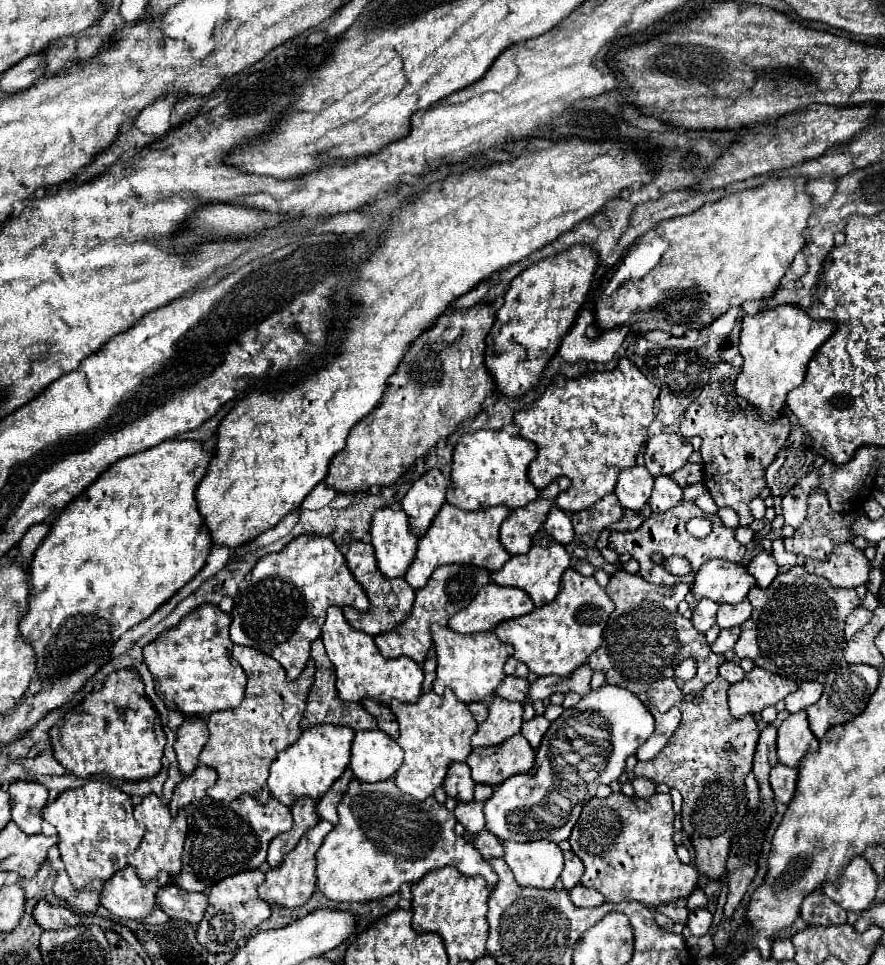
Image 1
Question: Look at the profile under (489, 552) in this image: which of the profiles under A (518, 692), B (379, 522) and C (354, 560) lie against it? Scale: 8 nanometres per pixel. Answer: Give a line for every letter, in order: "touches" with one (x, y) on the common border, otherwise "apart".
A: apart
B: touches (413, 558)
C: touches (409, 584)

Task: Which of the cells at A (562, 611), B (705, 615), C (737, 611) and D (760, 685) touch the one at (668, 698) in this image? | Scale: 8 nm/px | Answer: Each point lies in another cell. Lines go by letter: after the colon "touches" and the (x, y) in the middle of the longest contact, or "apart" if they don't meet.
A: apart
B: apart
C: apart
D: touches (729, 708)

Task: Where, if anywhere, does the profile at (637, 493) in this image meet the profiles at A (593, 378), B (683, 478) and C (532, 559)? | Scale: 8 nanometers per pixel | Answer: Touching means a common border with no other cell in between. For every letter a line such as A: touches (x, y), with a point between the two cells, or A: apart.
A: touches (618, 475)
B: apart
C: apart

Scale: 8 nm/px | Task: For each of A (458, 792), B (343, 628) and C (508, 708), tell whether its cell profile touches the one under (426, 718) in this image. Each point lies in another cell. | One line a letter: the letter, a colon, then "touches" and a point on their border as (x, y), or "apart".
A: touches (447, 769)
B: touches (406, 702)
C: touches (471, 736)

